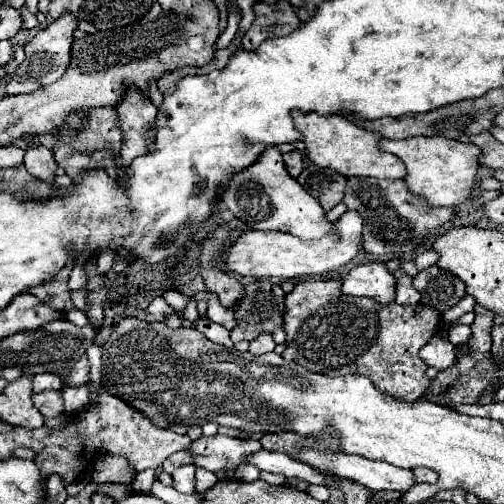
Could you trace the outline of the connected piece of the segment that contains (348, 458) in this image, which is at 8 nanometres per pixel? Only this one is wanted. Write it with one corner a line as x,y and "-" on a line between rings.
307,449
307,451
299,451
297,455
299,461
307,461
309,465
315,465
319,469
331,471
335,477
343,477
343,479
351,479
357,481
373,491
381,491
381,489
391,489
391,491
399,491
399,493
407,493
417,481
413,471
409,469
399,469
395,465
383,463
383,461
373,461
367,457
359,457
359,455
347,455
347,453
329,453
329,451
319,451
319,449

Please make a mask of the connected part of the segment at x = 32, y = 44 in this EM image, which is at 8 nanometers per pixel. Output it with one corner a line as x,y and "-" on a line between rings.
67,13
67,15
61,15
57,21
49,23
47,29
39,31
27,45
27,59
19,65
17,73
13,73
9,77
9,81
5,83
5,91
9,95
19,95
19,93
33,93
35,89
39,87
45,87
45,85
51,85
55,83
59,77
63,77
63,73
67,71
69,67
69,61
71,61
71,45
75,41
73,33
77,31
77,23
79,19
73,15
73,13

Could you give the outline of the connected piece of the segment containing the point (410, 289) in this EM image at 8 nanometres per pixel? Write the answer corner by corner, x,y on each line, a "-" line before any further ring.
393,259
387,263
389,271
395,275
397,279
397,303
401,305
413,305
413,303
419,303
421,295
419,291
413,287
413,277
409,277
403,269
401,269
401,261
399,259

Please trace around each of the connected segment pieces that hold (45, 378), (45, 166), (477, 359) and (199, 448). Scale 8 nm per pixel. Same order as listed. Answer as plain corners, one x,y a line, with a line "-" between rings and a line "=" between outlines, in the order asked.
41,373
33,377
33,391
41,393
47,389
61,389
61,379
57,375
49,375
49,373
=
23,135
23,139
29,141
29,147
25,149
25,167
27,167
27,171
53,187
53,177
55,177
57,163
53,159
51,149
47,149
45,145
31,143
31,137
27,137
27,135
=
475,305
475,321
471,323
471,337
467,341
467,349
461,351
461,347
457,347
457,363
451,365
449,369
443,369
437,373
437,377
431,381
429,391
421,397
421,401
431,401
437,405
445,405
445,407
459,407
459,405
467,405
467,403
477,403
477,397
487,391
489,383
493,379
497,379
497,367
491,359
491,327
493,327
493,319
495,315
491,315
491,311
487,311
481,305
=
213,435
213,437
199,437
191,443
187,453
193,457
193,465
221,471
221,469
237,469
245,463
247,455
253,455
261,449
259,441
241,441
237,437
227,435

